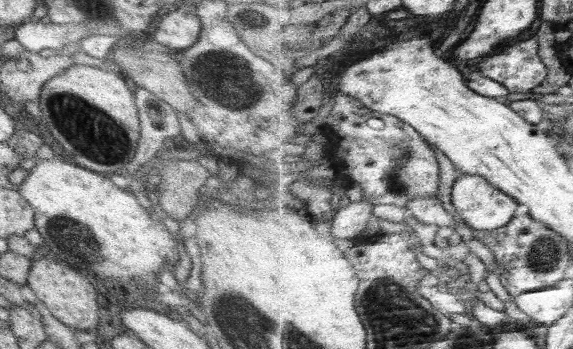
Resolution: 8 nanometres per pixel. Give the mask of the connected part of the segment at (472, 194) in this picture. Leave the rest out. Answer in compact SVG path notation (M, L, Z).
M458 174L452 185L451 202L459 217L472 230L495 231L506 226L514 219L519 202L492 186L483 176Z

